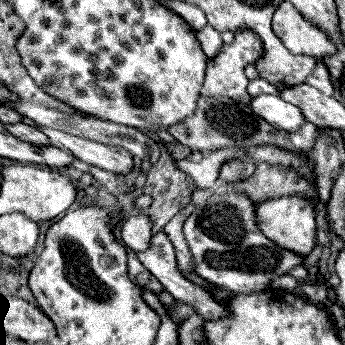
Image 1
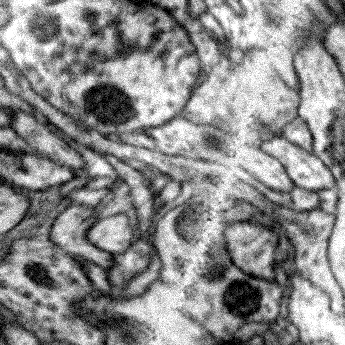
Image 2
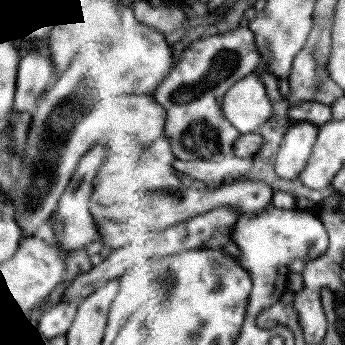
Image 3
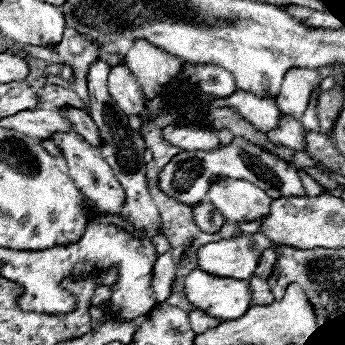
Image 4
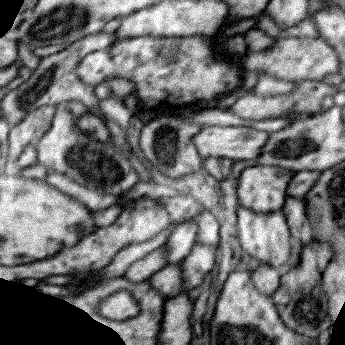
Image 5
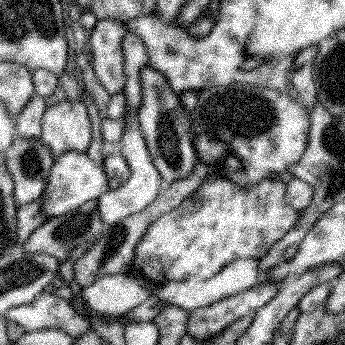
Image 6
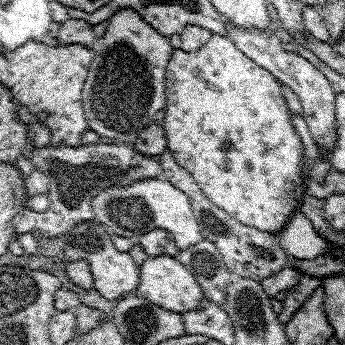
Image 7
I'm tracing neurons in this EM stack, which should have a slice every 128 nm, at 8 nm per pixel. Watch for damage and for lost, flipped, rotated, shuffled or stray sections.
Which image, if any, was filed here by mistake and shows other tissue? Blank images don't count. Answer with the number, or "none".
none

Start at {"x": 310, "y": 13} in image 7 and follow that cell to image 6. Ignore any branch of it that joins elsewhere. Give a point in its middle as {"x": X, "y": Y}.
{"x": 313, "y": 300}

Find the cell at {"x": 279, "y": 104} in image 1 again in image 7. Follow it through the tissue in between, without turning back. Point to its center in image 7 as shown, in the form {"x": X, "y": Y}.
{"x": 168, "y": 283}

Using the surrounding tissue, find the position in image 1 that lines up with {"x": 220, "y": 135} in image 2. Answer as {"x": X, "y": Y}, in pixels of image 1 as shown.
{"x": 221, "y": 111}

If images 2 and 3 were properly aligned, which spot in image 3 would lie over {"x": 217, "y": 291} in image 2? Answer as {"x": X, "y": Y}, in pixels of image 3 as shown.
{"x": 201, "y": 74}

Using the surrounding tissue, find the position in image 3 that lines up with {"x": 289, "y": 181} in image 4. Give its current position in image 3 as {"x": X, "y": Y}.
{"x": 231, "y": 51}

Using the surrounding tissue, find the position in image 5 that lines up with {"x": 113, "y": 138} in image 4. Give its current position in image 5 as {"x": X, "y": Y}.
{"x": 101, "y": 111}

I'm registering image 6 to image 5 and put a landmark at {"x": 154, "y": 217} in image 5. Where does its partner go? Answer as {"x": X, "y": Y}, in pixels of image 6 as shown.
{"x": 160, "y": 88}

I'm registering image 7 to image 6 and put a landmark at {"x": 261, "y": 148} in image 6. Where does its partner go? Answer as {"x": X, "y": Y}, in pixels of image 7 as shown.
{"x": 152, "y": 75}

